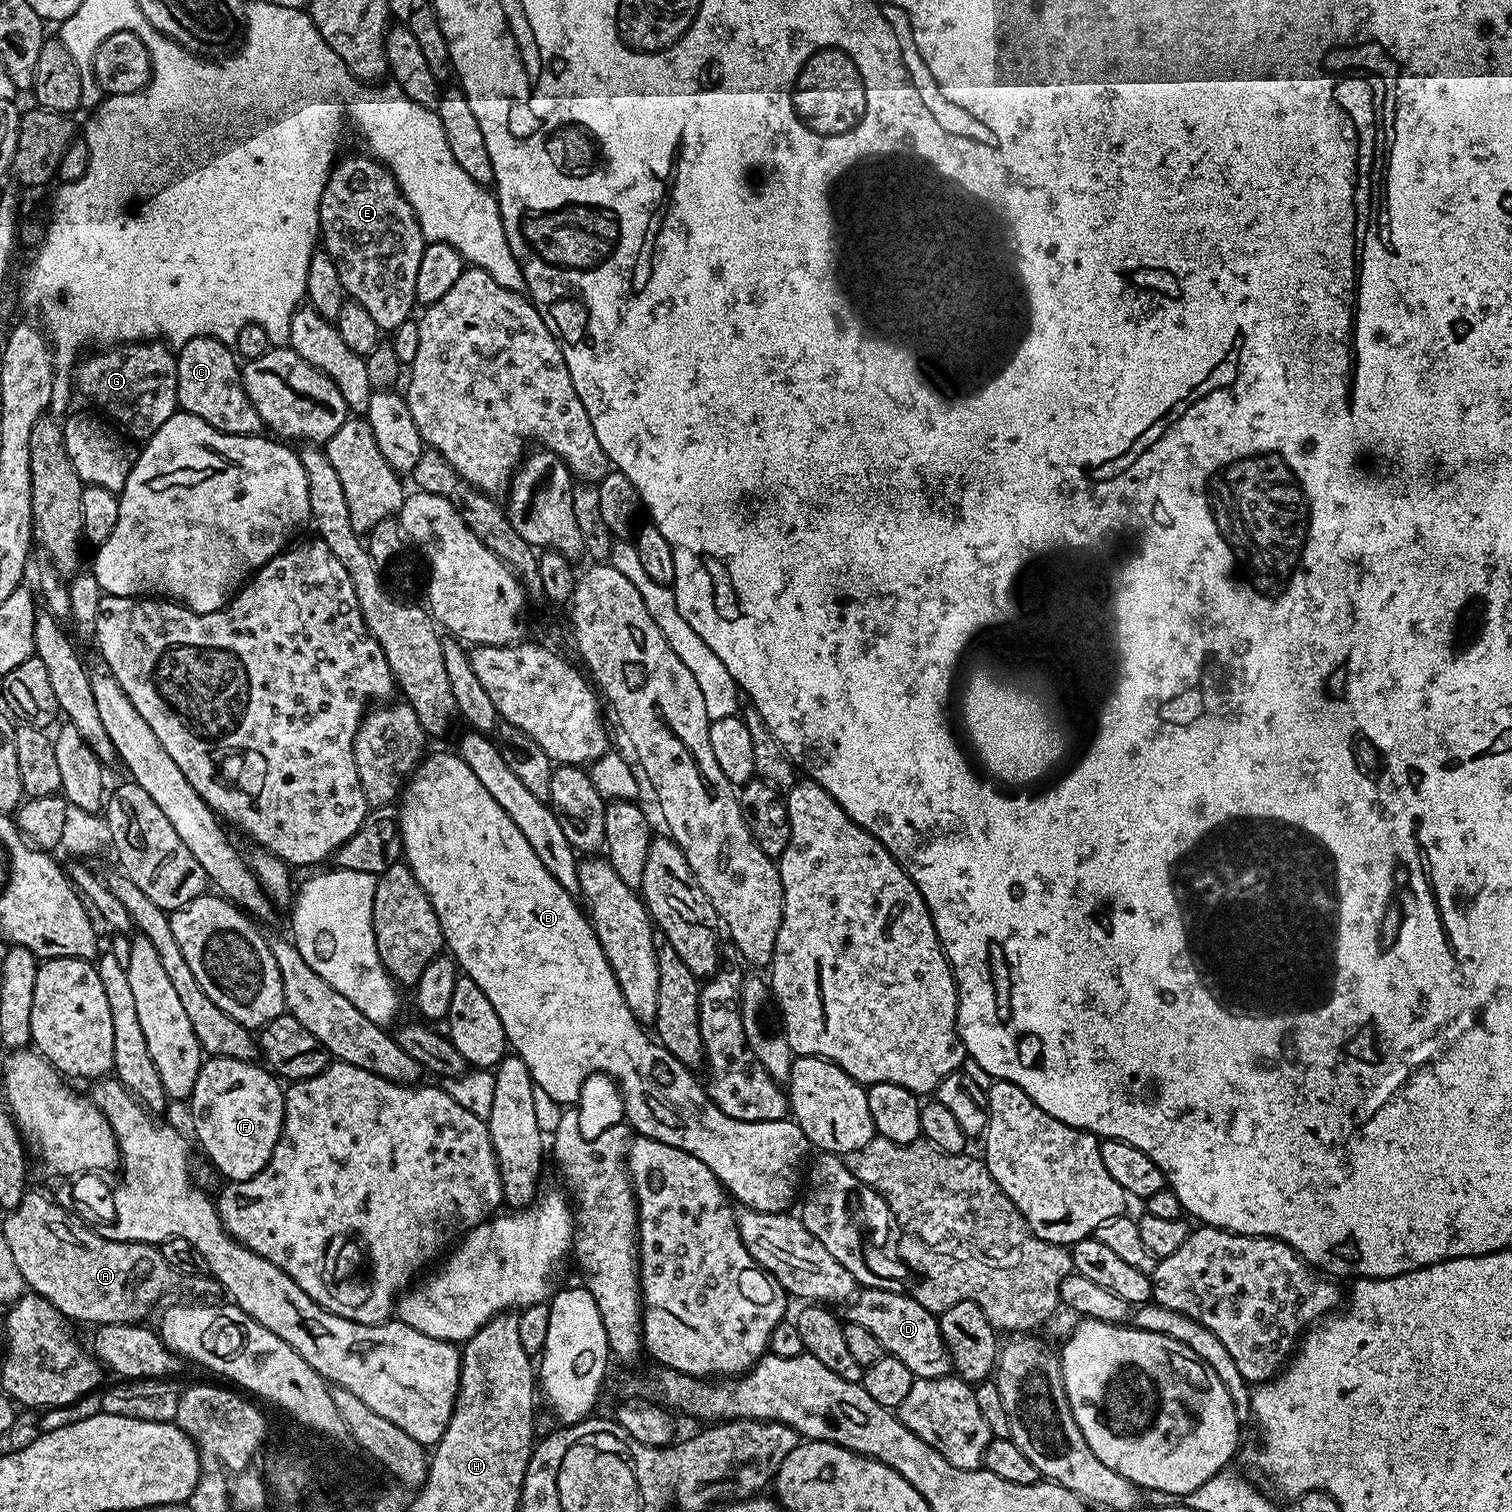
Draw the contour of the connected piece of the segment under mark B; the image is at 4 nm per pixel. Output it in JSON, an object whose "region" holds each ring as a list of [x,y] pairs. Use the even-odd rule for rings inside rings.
{"region":[[[455,751],[440,752],[437,756],[429,755],[421,759],[416,765],[416,771],[412,773],[398,800],[398,815],[400,817],[400,837],[404,847],[402,856],[409,868],[412,869],[414,878],[418,878],[418,886],[426,890],[430,902],[434,906],[434,914],[438,914],[440,929],[444,935],[444,942],[447,951],[453,960],[456,961],[459,971],[465,976],[469,976],[474,982],[478,982],[478,990],[490,998],[490,1006],[494,1006],[494,1014],[498,1014],[498,1022],[502,1022],[505,1041],[510,1045],[511,1051],[526,1062],[526,1066],[532,1075],[532,1083],[537,1088],[546,1090],[554,1102],[562,1106],[572,1106],[577,1103],[583,1083],[588,1076],[596,1073],[604,1073],[612,1077],[619,1085],[620,1092],[624,1097],[624,1115],[633,1133],[654,1138],[658,1142],[666,1142],[666,1146],[674,1146],[678,1150],[686,1150],[686,1154],[694,1154],[698,1162],[705,1164],[724,1185],[729,1197],[733,1201],[739,1202],[745,1208],[753,1208],[759,1212],[788,1212],[791,1209],[792,1199],[797,1196],[802,1188],[802,1173],[806,1168],[806,1161],[809,1159],[808,1151],[810,1145],[806,1134],[800,1129],[795,1119],[785,1118],[782,1120],[771,1120],[770,1122],[746,1122],[738,1118],[730,1118],[730,1114],[722,1114],[718,1106],[708,1096],[708,1089],[703,1083],[695,1080],[693,1069],[683,1064],[674,1054],[665,1050],[664,1045],[657,1042],[651,1035],[647,1036],[645,1029],[639,1020],[630,1014],[630,1006],[626,1006],[626,998],[622,998],[622,990],[618,990],[618,982],[614,978],[614,970],[610,970],[610,962],[606,962],[606,954],[598,942],[596,932],[592,928],[592,921],[588,919],[585,909],[578,903],[577,897],[568,892],[542,866],[542,858],[534,854],[530,842],[522,838],[522,830],[514,826],[514,822],[494,802],[494,798],[478,782],[474,770],[466,766],[466,762]]]}

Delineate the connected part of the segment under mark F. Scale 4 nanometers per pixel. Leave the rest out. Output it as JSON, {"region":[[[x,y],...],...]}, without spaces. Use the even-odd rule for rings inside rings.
{"region":[[[213,1056],[201,1063],[190,1097],[192,1124],[205,1154],[225,1181],[248,1180],[270,1162],[284,1125],[285,1089],[279,1083],[267,1067],[250,1060]]]}

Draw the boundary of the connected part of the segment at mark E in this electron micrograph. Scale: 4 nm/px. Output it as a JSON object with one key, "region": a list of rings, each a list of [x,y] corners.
{"region":[[[363,155],[337,159],[328,175],[320,203],[322,248],[330,254],[334,266],[338,266],[338,278],[342,278],[347,299],[365,307],[381,333],[391,334],[398,326],[402,326],[402,322],[410,319],[412,308],[417,307],[414,285],[418,279],[418,265],[422,263],[426,241],[418,226],[416,212],[400,193],[392,171],[371,155]]]}

